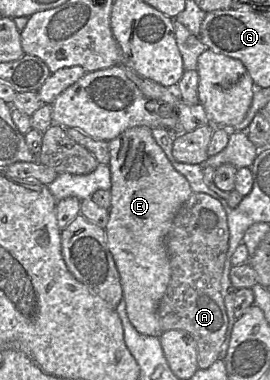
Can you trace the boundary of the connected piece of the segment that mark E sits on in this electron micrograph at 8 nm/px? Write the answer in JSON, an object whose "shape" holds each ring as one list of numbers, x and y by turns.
{"shape":[[133,127,108,143,111,203,104,229,107,247,120,275,130,323,142,335,160,337,158,305,171,276,167,237,177,212,193,191,153,138,152,129]]}

